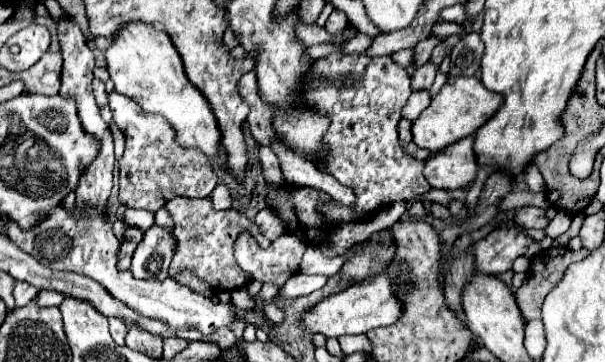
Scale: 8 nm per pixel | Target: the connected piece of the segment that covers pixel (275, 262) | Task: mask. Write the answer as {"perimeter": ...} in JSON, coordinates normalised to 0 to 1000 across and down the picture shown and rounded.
{"perimeter":[[[403,641],[390,666],[390,721],[417,760],[417,771],[466,787],[476,765],[493,754],[493,732],[507,682],[509,671],[473,641],[441,688],[430,688],[420,655]]]}

